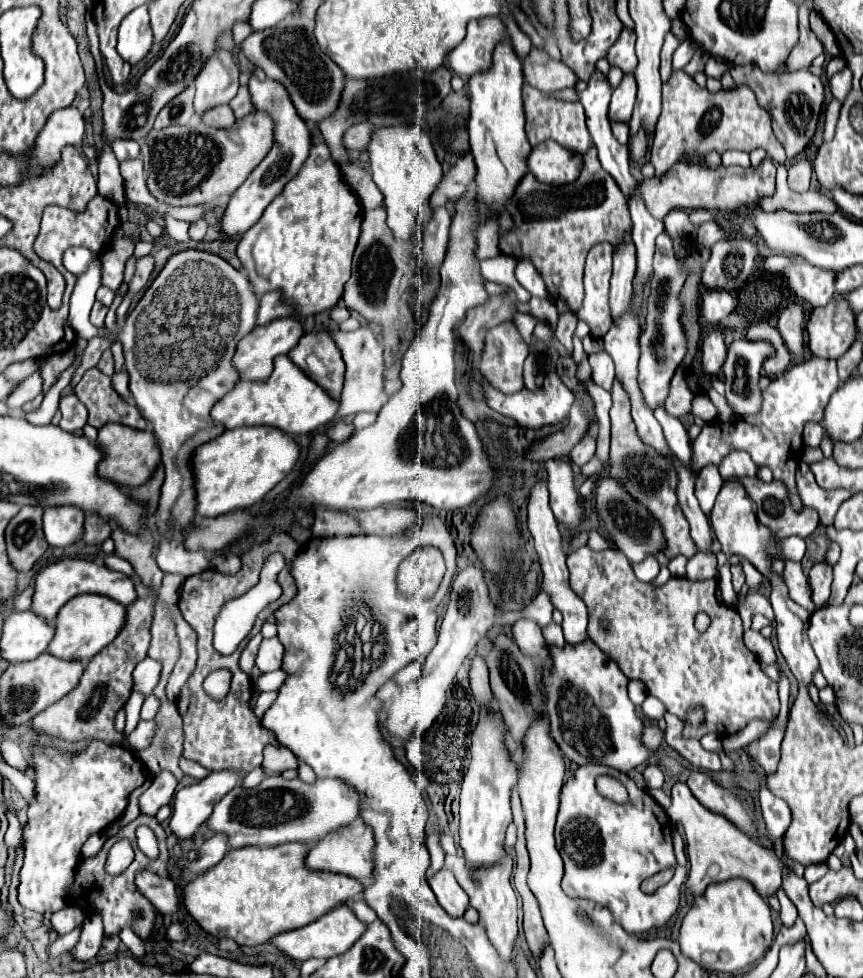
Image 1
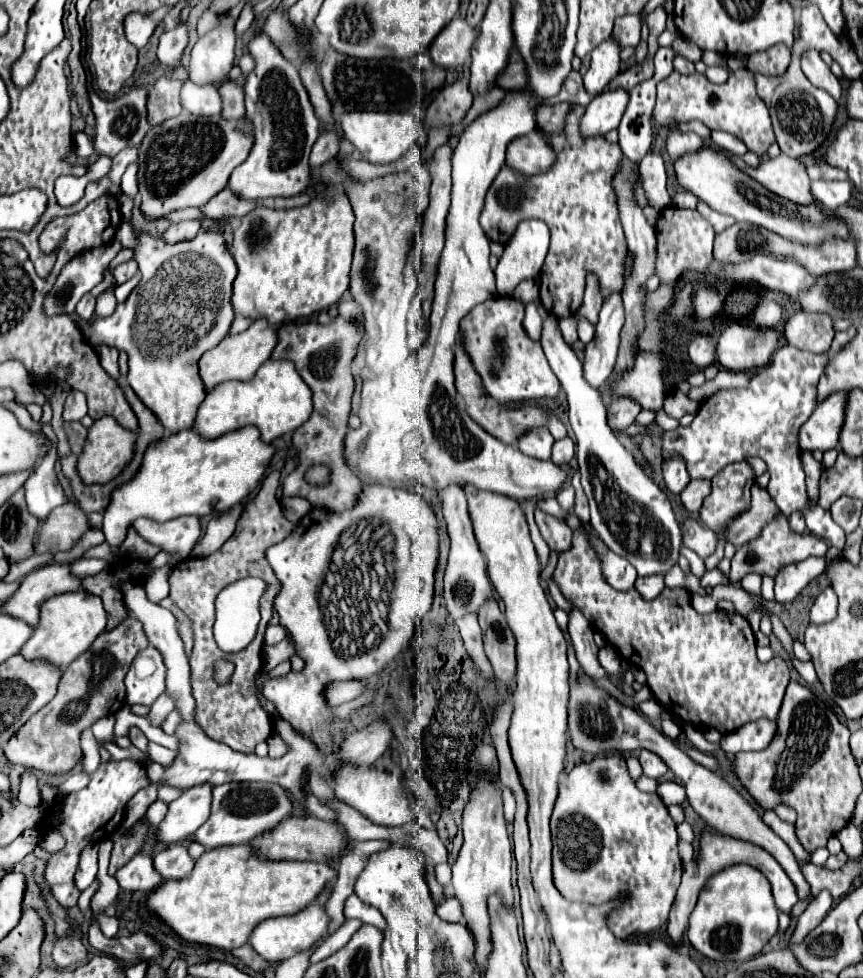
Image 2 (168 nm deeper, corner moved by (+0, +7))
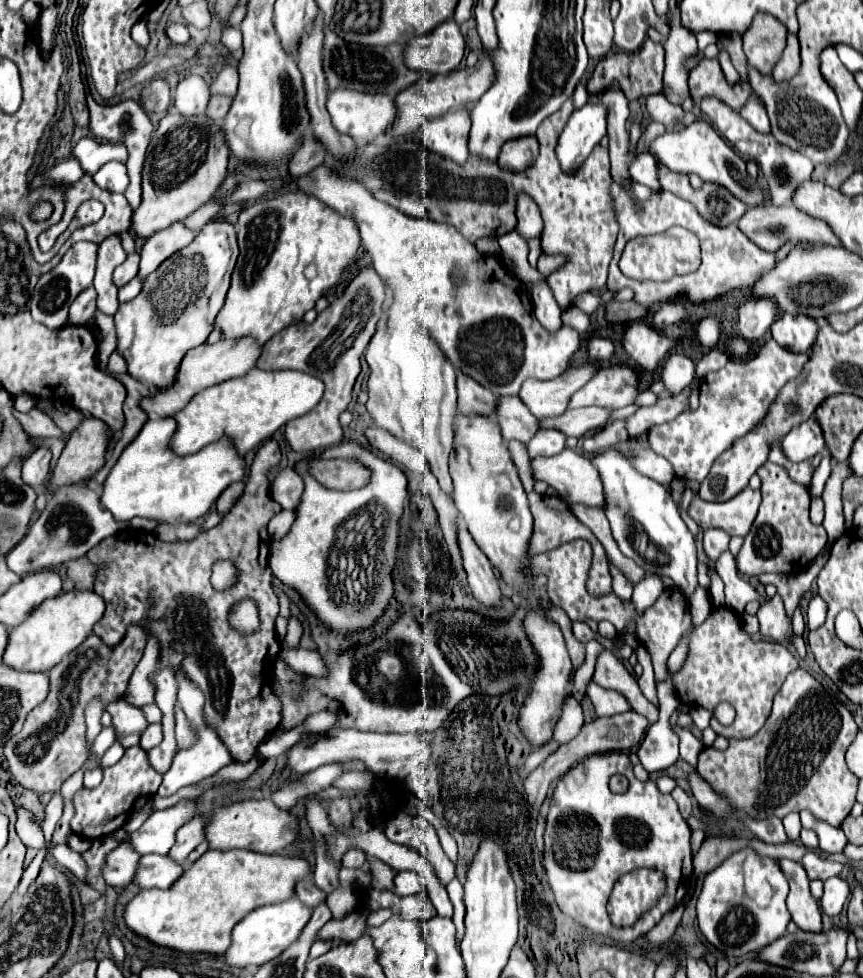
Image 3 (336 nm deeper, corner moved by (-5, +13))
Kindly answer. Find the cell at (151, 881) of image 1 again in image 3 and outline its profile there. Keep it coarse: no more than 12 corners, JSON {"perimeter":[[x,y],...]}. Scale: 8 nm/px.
{"perimeter":[[128,844],[106,854],[102,878],[110,886],[128,886],[140,854]]}

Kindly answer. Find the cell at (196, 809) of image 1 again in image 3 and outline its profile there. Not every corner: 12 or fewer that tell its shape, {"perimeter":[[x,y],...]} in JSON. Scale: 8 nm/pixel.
{"perimeter":[[196,802],[154,812],[130,834],[140,856],[166,854],[176,830],[198,812]]}

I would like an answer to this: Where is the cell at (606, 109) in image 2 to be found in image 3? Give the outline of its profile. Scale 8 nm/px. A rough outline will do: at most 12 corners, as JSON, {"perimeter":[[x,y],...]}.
{"perimeter":[[606,106],[574,110],[556,144],[576,172],[604,136]]}

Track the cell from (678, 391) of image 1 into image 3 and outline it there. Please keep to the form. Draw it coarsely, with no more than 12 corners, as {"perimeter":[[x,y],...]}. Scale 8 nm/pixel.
{"perimeter":[[630,366],[594,374],[568,408],[624,408],[638,396]]}

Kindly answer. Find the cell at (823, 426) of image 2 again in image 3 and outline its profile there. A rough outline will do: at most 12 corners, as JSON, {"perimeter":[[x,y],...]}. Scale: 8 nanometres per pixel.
{"perimeter":[[814,418],[780,442],[786,460],[804,462],[824,450]]}

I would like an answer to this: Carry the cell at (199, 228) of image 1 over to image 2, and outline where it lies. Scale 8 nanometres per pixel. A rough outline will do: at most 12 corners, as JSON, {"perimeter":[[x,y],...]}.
{"perimeter":[[201,220],[171,224],[163,240],[191,240],[201,230]]}

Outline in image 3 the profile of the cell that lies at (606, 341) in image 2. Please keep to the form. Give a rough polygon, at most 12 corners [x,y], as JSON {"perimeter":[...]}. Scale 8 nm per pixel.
{"perimeter":[[598,366],[526,380],[518,396],[536,418],[560,416]]}

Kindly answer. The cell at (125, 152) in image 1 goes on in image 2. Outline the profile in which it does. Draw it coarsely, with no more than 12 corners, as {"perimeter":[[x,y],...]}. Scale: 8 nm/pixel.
{"perimeter":[[137,146],[113,158],[109,178],[119,184],[129,164],[137,160]]}

